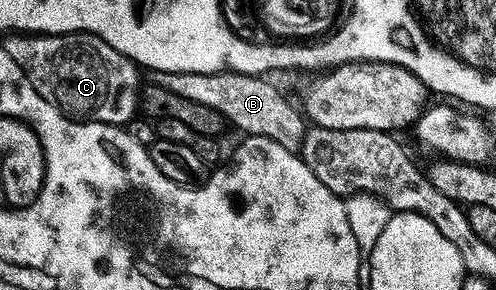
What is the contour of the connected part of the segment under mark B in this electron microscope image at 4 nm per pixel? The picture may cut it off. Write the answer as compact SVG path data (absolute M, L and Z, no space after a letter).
M217 71L216 73L164 73L153 72L153 82L167 87L172 93L199 105L208 105L216 109L227 124L236 126L246 135L268 137L284 149L297 152L302 146L302 139L308 130L303 112L298 111L269 83L269 78L261 75L245 75L239 71Z

